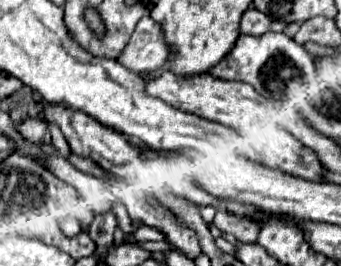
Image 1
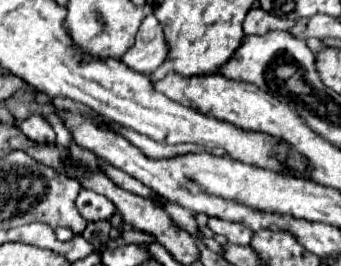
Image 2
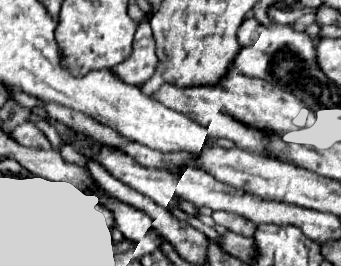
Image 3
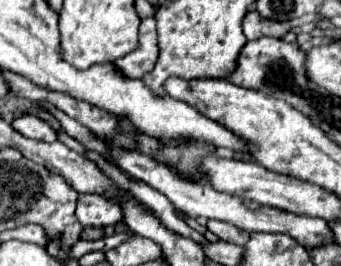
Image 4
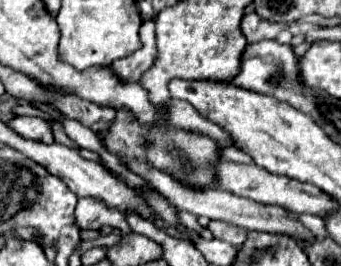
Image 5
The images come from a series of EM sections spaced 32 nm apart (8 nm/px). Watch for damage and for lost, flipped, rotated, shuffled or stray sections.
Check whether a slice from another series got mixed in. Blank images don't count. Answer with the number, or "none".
none

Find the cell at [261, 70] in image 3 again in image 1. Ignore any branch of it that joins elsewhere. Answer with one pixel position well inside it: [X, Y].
[279, 69]

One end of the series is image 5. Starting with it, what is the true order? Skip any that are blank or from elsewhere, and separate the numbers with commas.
5, 4, 3, 2, 1

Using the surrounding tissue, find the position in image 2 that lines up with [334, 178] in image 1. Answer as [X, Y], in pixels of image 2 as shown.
[329, 180]

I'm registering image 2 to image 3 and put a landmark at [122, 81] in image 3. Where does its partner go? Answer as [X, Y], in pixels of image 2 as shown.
[127, 72]

